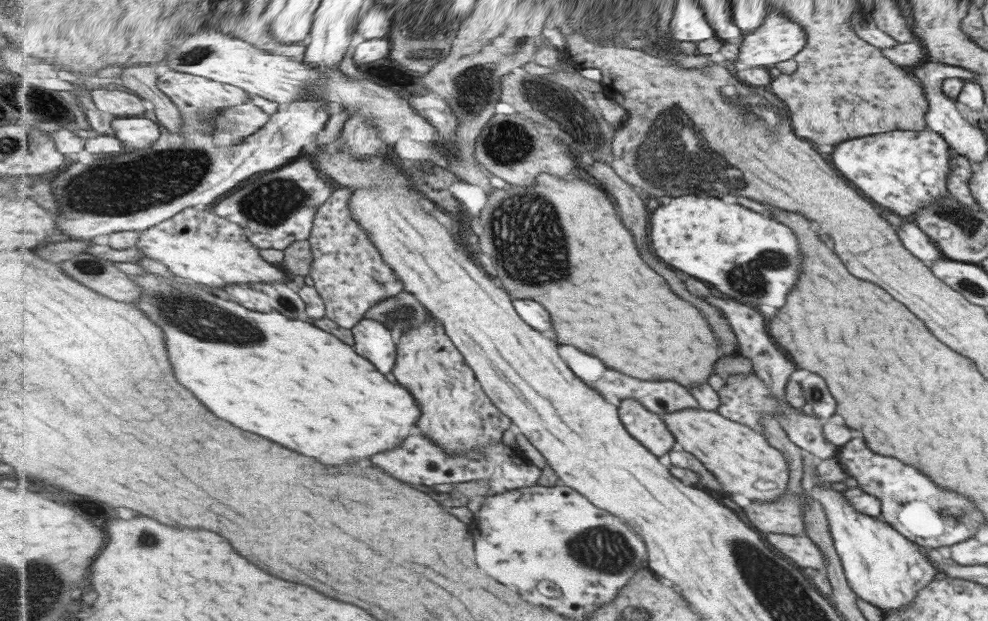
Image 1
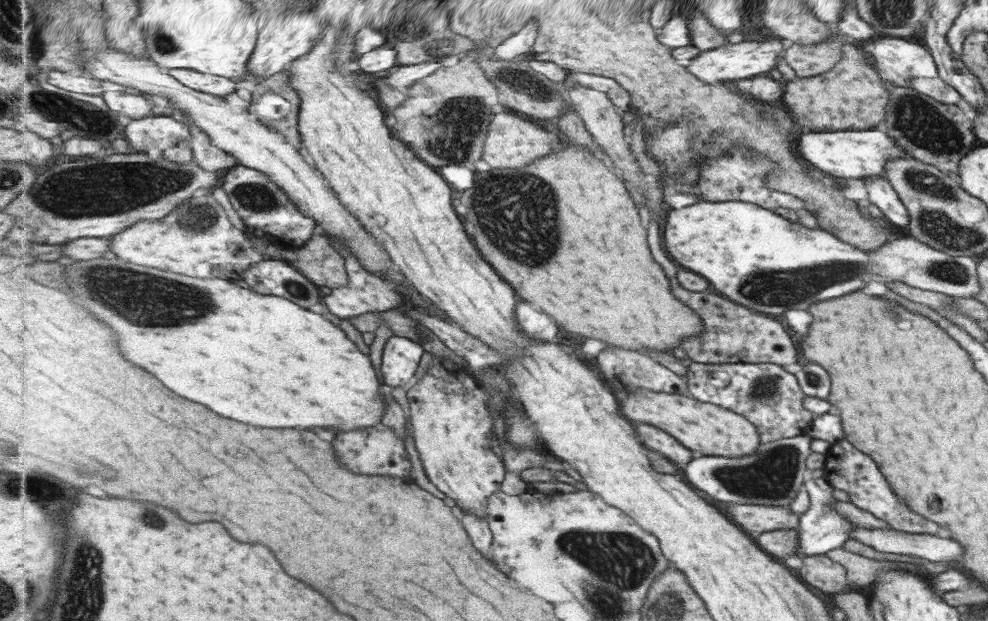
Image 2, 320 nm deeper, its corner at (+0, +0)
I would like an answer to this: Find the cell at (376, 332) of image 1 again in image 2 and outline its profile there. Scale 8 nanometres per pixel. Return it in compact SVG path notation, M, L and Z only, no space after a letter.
M391 336L385 345L382 362L386 386L411 385L425 353L418 342L407 337Z

